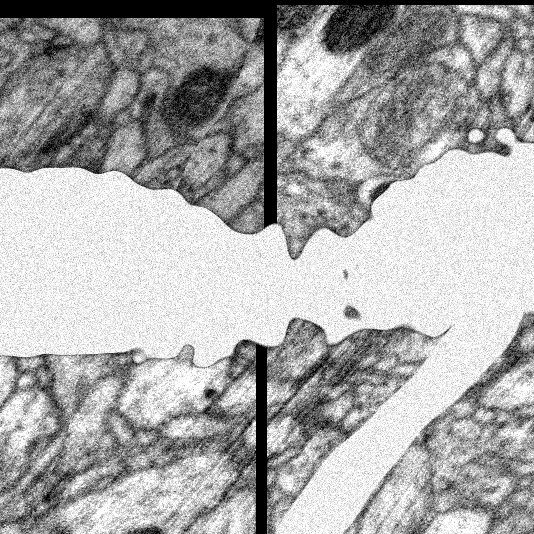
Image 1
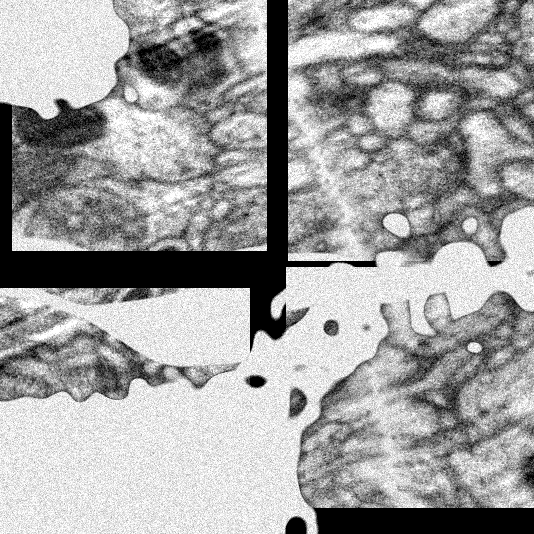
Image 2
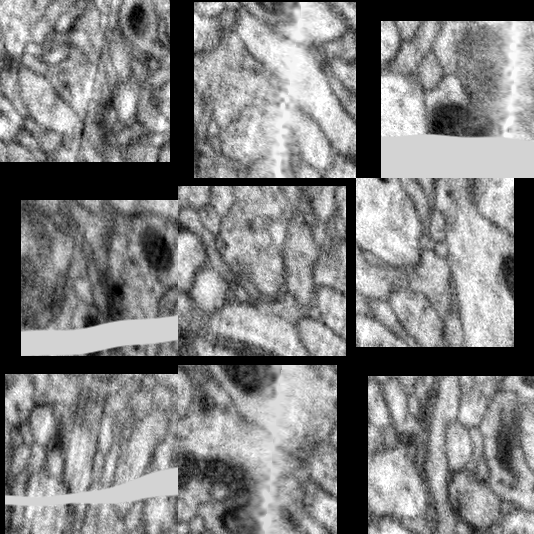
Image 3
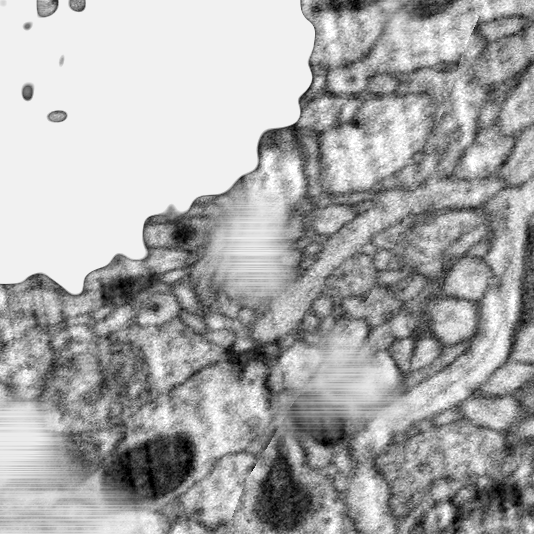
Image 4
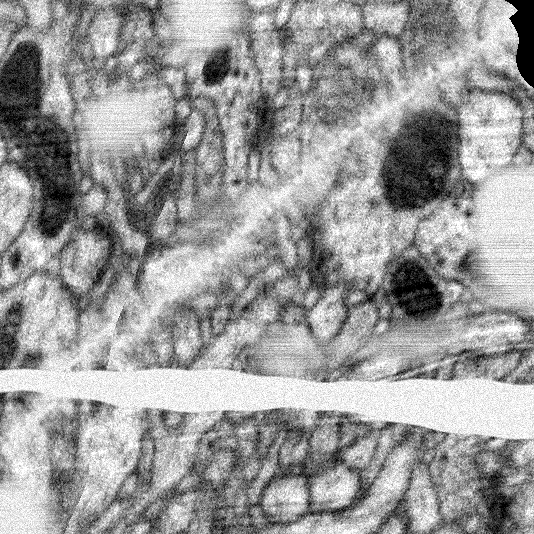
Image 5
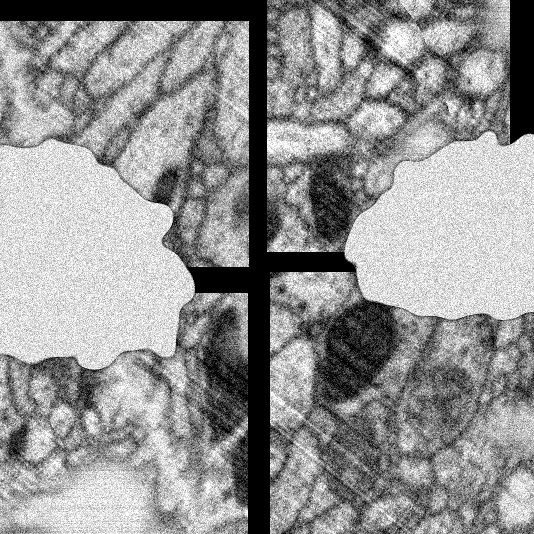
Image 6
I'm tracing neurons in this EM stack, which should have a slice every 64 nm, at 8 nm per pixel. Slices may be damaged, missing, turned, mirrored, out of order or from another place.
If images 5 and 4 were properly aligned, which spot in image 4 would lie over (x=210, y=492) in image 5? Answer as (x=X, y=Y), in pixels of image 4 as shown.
(x=456, y=199)

